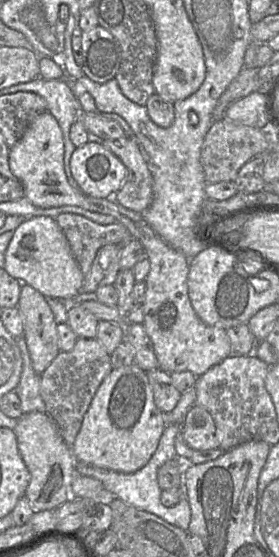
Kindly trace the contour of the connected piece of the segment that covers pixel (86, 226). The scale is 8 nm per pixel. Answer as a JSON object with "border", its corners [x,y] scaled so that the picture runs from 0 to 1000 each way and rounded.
{"border":[[[219,382],[197,397],[233,420],[301,497],[362,443],[391,438],[444,442],[480,427],[437,402],[366,404],[265,382]]]}

